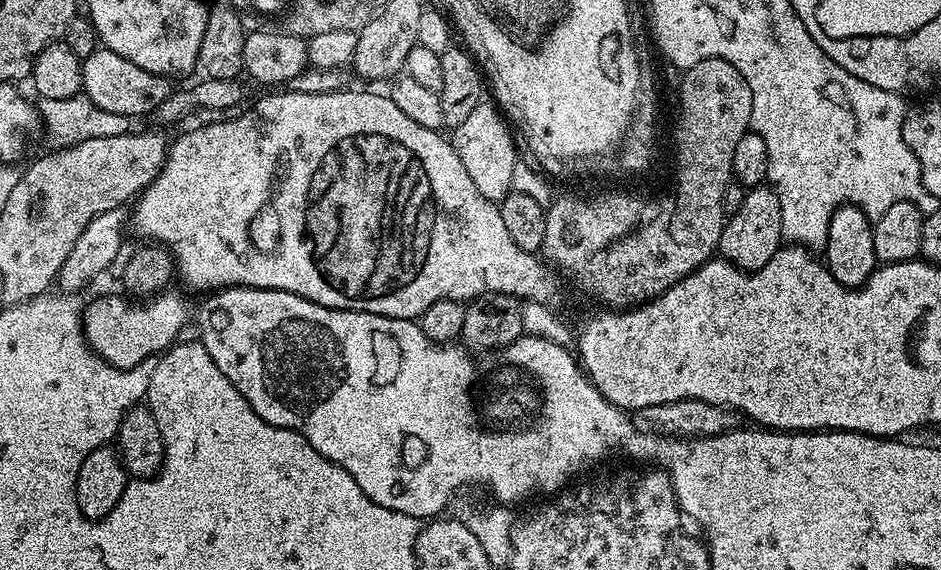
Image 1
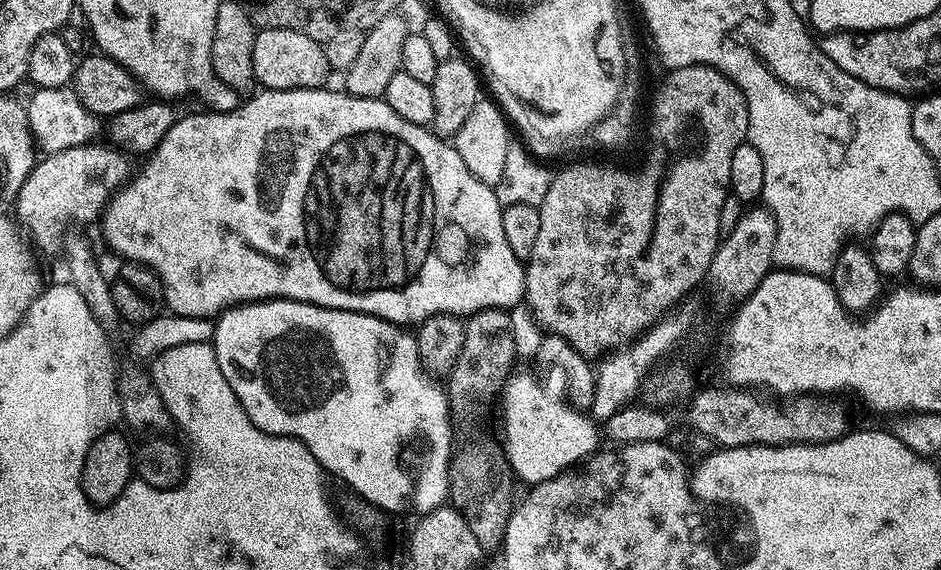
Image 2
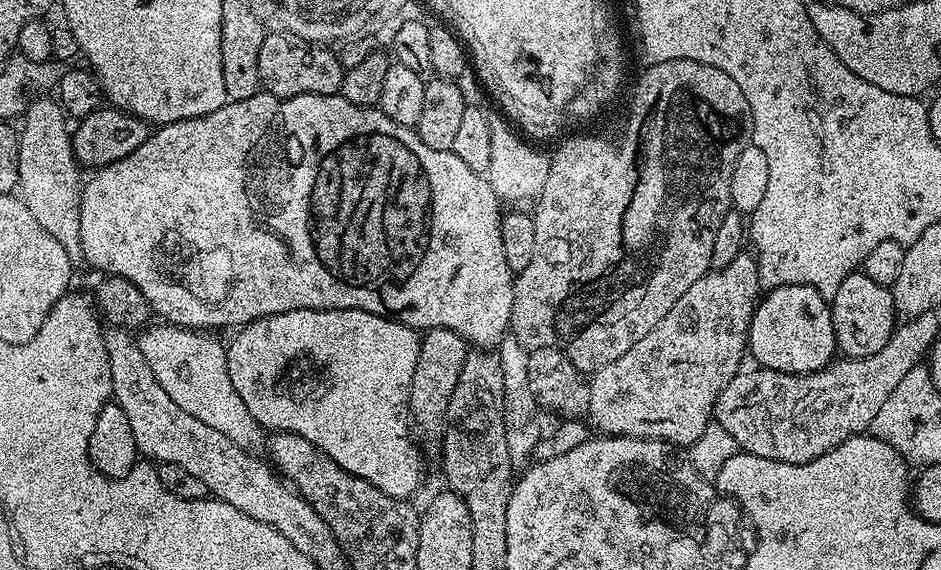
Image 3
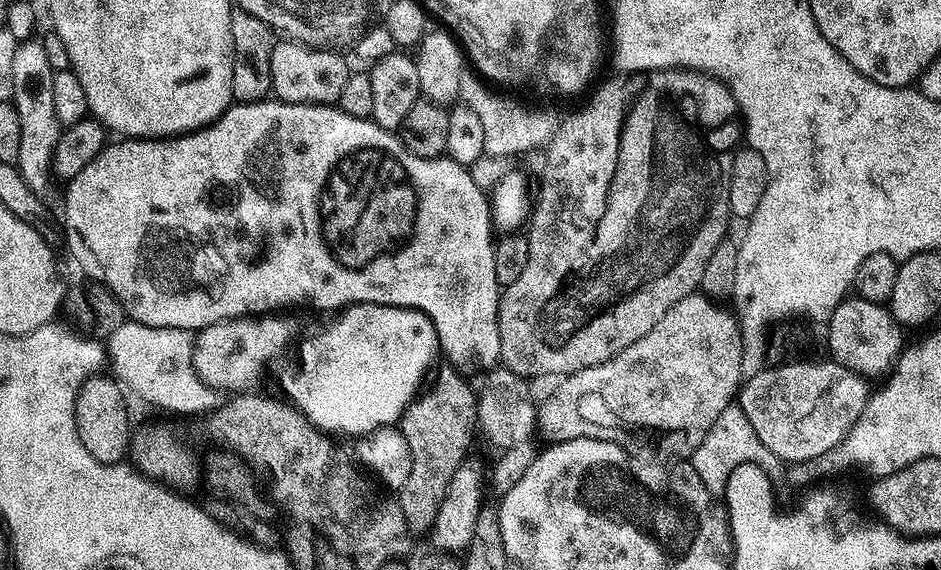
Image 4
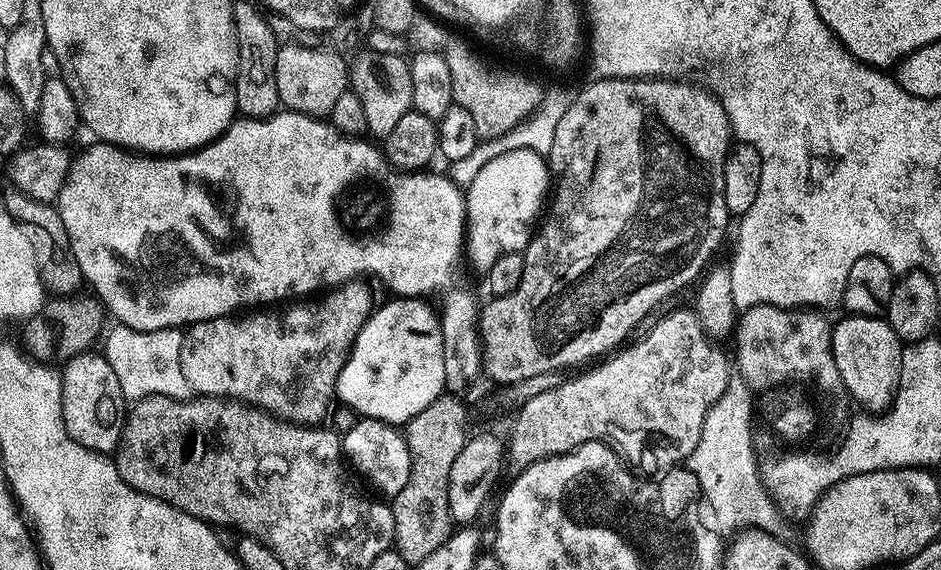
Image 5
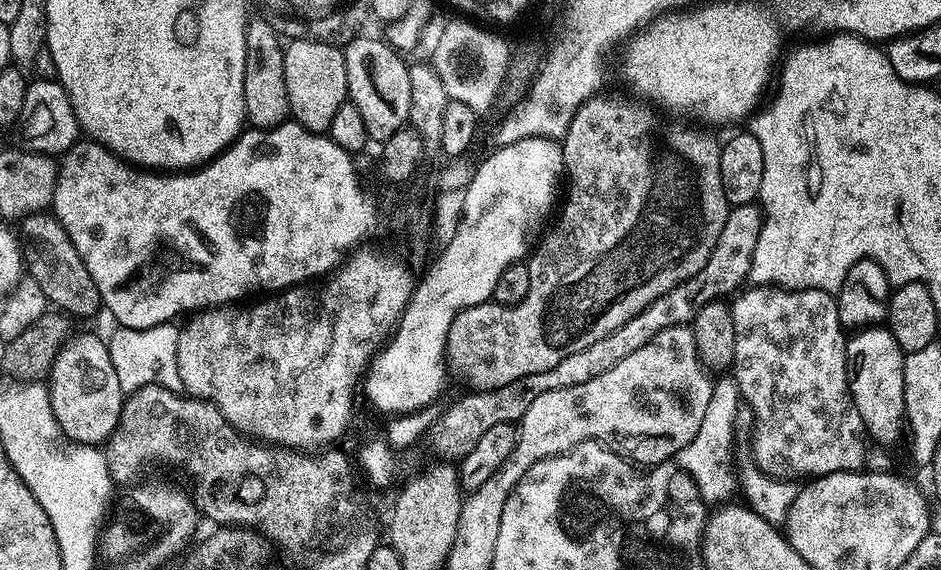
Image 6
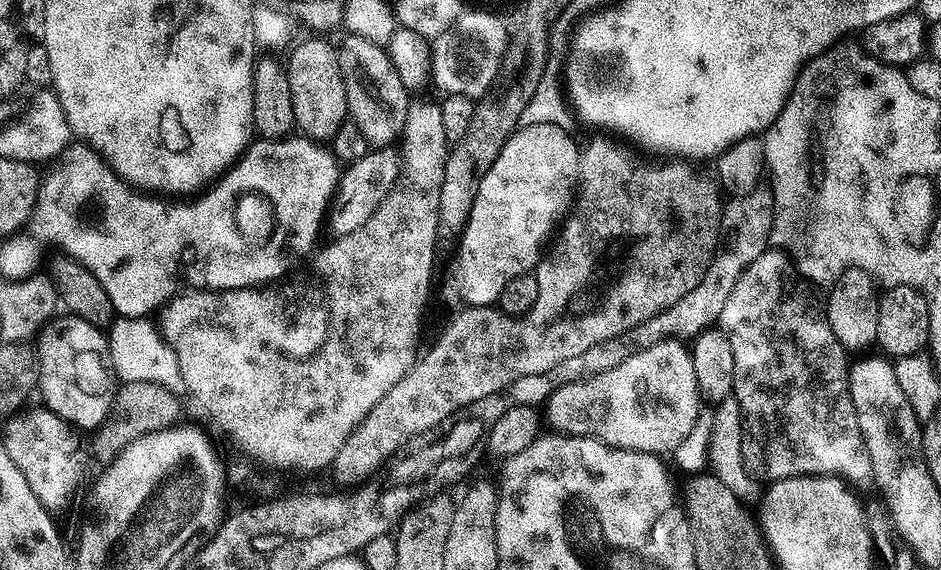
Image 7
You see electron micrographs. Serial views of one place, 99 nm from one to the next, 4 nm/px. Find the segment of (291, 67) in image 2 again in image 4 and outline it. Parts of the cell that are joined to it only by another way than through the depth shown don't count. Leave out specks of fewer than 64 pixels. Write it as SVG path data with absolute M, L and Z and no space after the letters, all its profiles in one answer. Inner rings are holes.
M295 38L273 43L270 54L270 78L275 99L285 104L327 104L335 105L339 101L350 67L339 56L339 51L324 46L309 46Z

